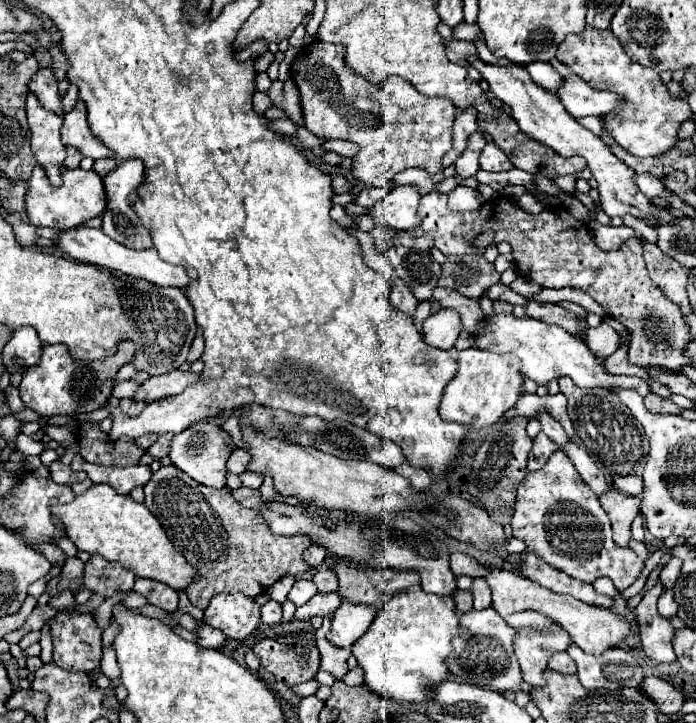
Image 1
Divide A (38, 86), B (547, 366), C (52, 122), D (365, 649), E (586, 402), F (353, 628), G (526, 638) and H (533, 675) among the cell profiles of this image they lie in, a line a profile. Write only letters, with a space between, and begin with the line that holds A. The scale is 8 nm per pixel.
A
B
C
D
E
F
G H

